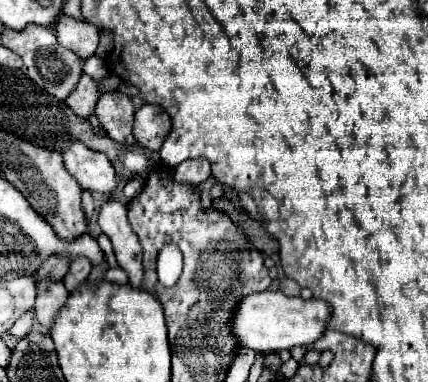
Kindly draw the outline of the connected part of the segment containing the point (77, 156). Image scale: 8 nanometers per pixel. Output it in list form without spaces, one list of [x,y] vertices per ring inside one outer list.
[[[73,142],[73,146],[63,152],[63,160],[65,168],[69,168],[81,188],[101,192],[105,196],[111,196],[115,192],[117,176],[105,154],[93,152],[81,142]]]

